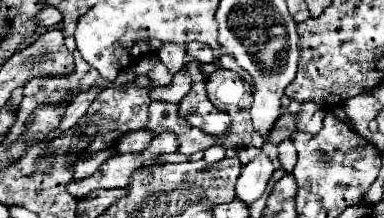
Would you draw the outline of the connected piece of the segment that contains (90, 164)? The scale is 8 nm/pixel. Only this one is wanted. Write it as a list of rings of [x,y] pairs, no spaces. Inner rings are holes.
[[[113,146],[101,150],[101,154],[95,154],[93,158],[87,158],[85,162],[77,162],[77,170],[73,172],[73,178],[75,178],[75,180],[83,180],[83,178],[91,176],[91,174],[93,174],[93,172],[95,172],[95,170],[99,168],[99,164],[103,164],[105,160],[107,160],[109,157],[113,156],[113,154],[116,153],[116,147]]]

